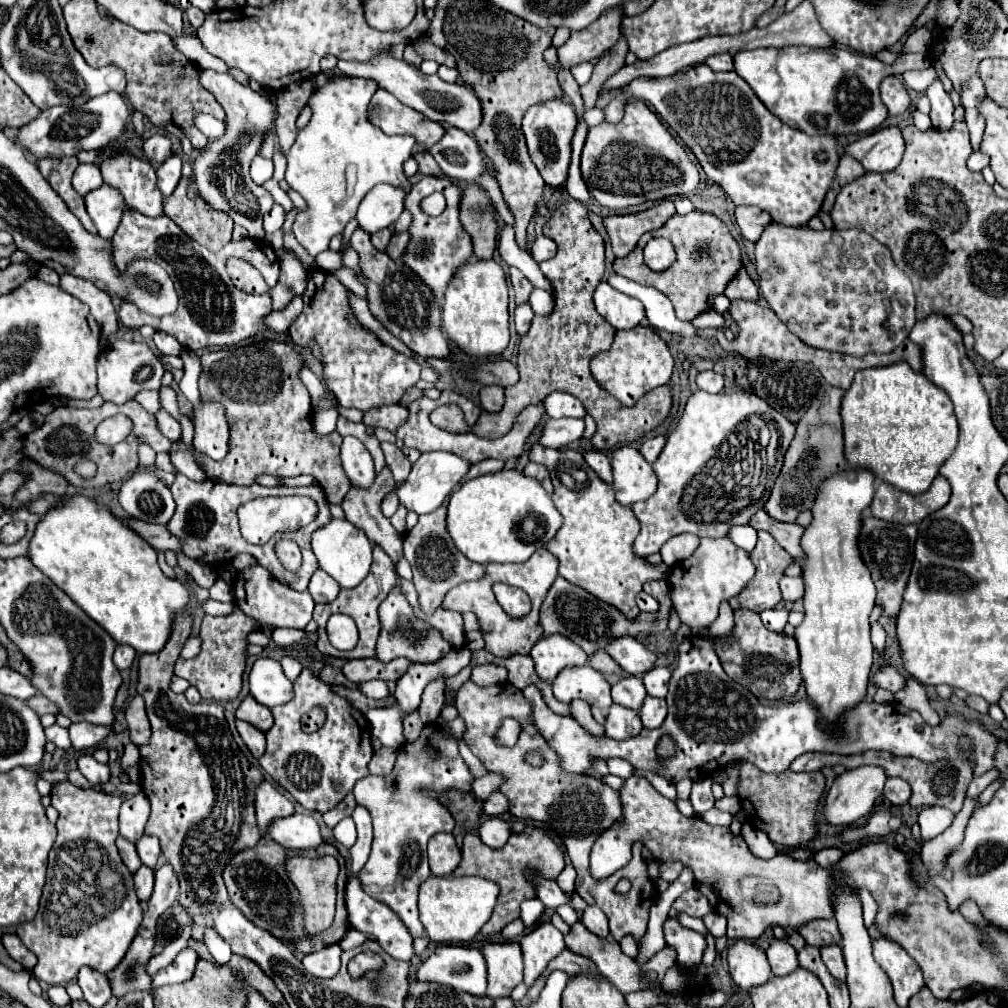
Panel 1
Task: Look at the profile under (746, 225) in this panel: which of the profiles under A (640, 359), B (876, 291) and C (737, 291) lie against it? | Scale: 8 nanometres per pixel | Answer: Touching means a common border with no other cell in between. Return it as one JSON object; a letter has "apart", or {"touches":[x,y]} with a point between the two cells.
{"A":"apart","B":{"touches":[762,232]},"C":"apart"}

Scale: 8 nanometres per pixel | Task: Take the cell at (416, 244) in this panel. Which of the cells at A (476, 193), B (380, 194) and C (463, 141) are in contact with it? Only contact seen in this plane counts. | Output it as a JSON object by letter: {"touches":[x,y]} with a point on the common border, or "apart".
{"A":{"touches":[462,222]},"B":{"touches":[405,199]},"C":{"touches":[450,178]}}

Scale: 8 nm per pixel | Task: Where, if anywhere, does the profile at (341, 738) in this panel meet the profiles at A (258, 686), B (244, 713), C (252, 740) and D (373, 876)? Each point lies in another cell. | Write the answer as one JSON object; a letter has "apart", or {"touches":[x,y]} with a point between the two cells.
{"A":{"touches":[288,700]},"B":{"touches":[273,720]},"C":{"touches":[265,746]},"D":{"touches":[358,780]}}

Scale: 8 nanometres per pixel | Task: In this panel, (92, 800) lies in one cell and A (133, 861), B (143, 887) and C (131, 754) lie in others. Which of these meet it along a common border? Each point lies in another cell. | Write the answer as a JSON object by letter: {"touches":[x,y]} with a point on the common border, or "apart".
{"A":{"touches":[120,856]},"B":{"touches":[134,888]},"C":"apart"}

